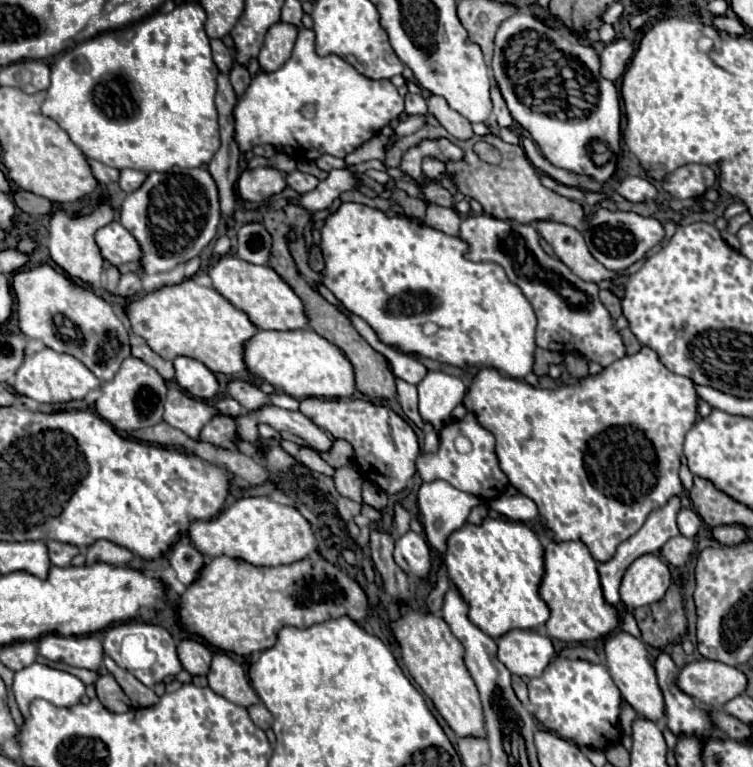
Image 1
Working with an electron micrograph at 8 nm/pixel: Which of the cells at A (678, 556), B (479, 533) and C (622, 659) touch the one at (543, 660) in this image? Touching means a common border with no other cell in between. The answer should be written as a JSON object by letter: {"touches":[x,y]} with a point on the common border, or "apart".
{"A":"apart","B":{"touches":[517,628]},"C":"apart"}

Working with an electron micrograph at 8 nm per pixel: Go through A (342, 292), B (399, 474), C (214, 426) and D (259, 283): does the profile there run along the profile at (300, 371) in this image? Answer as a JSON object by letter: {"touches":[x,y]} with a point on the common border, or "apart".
{"A":"apart","B":{"touches":[336,398]},"C":"apart","D":{"touches":[282,330]}}

